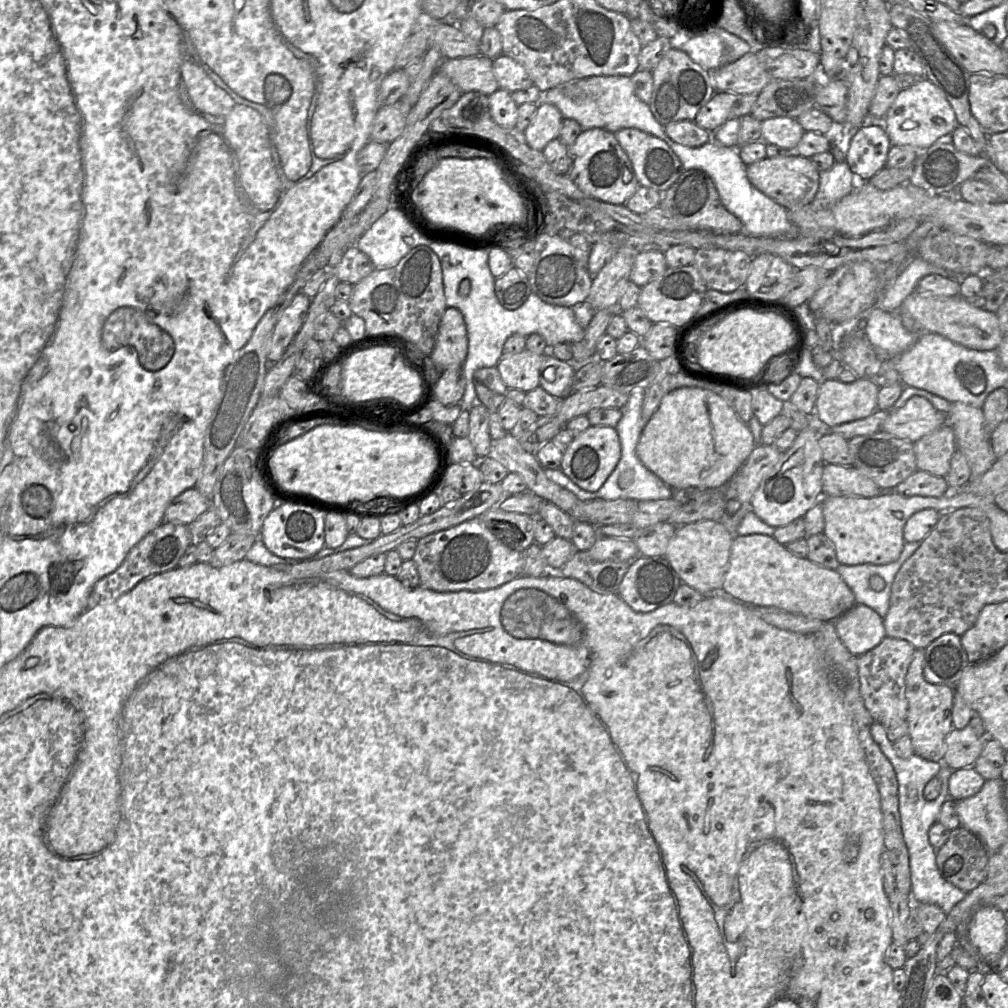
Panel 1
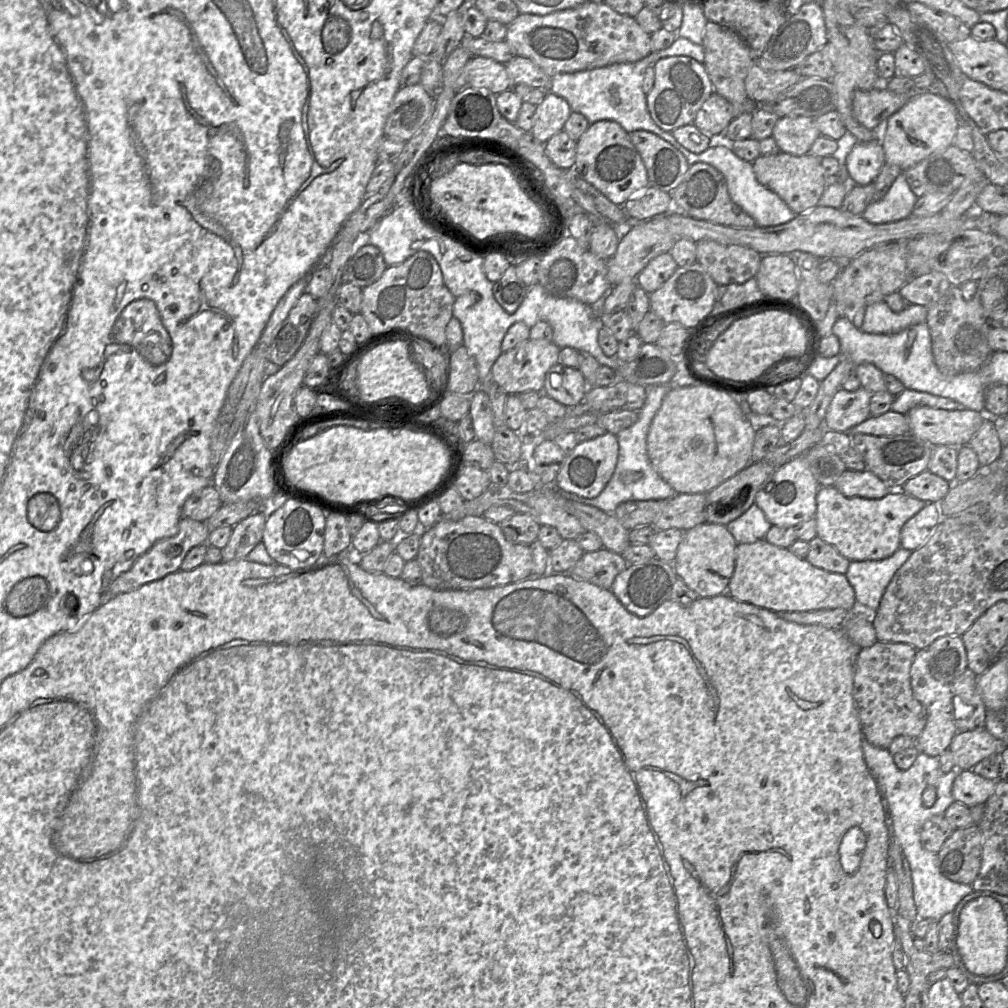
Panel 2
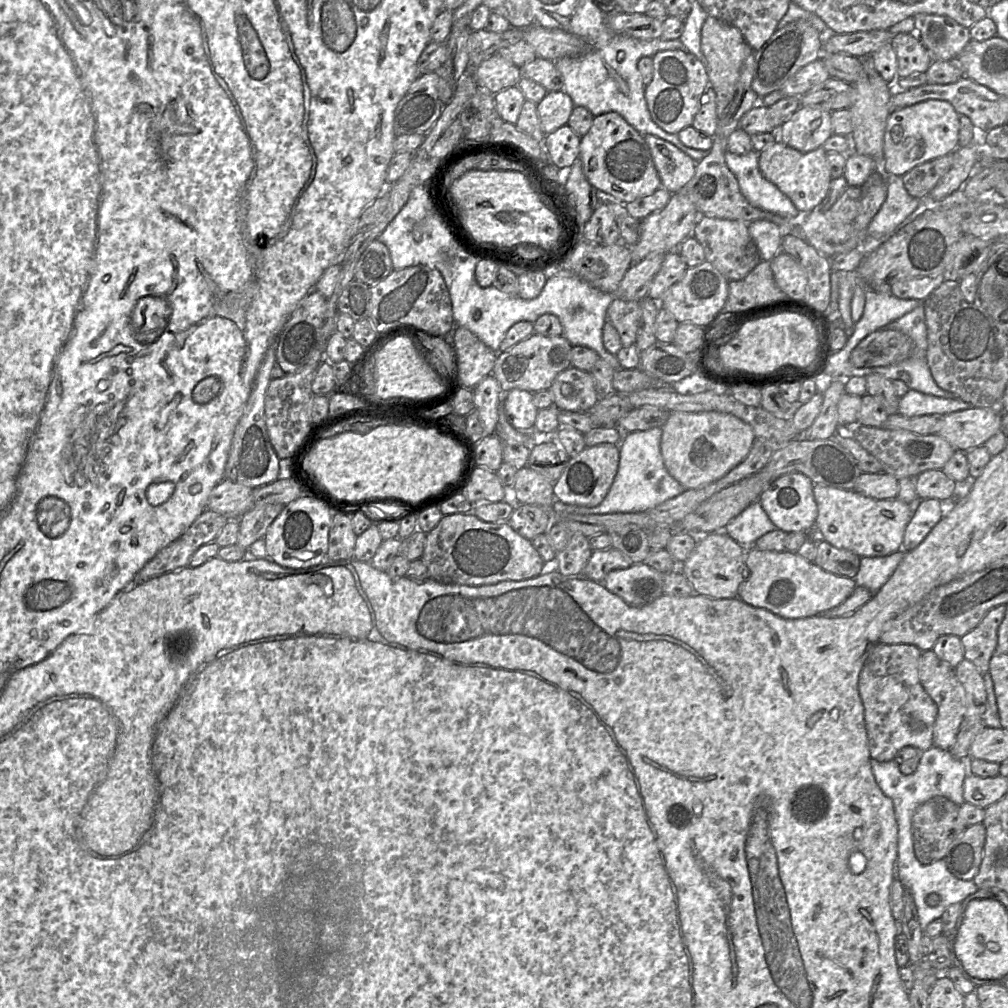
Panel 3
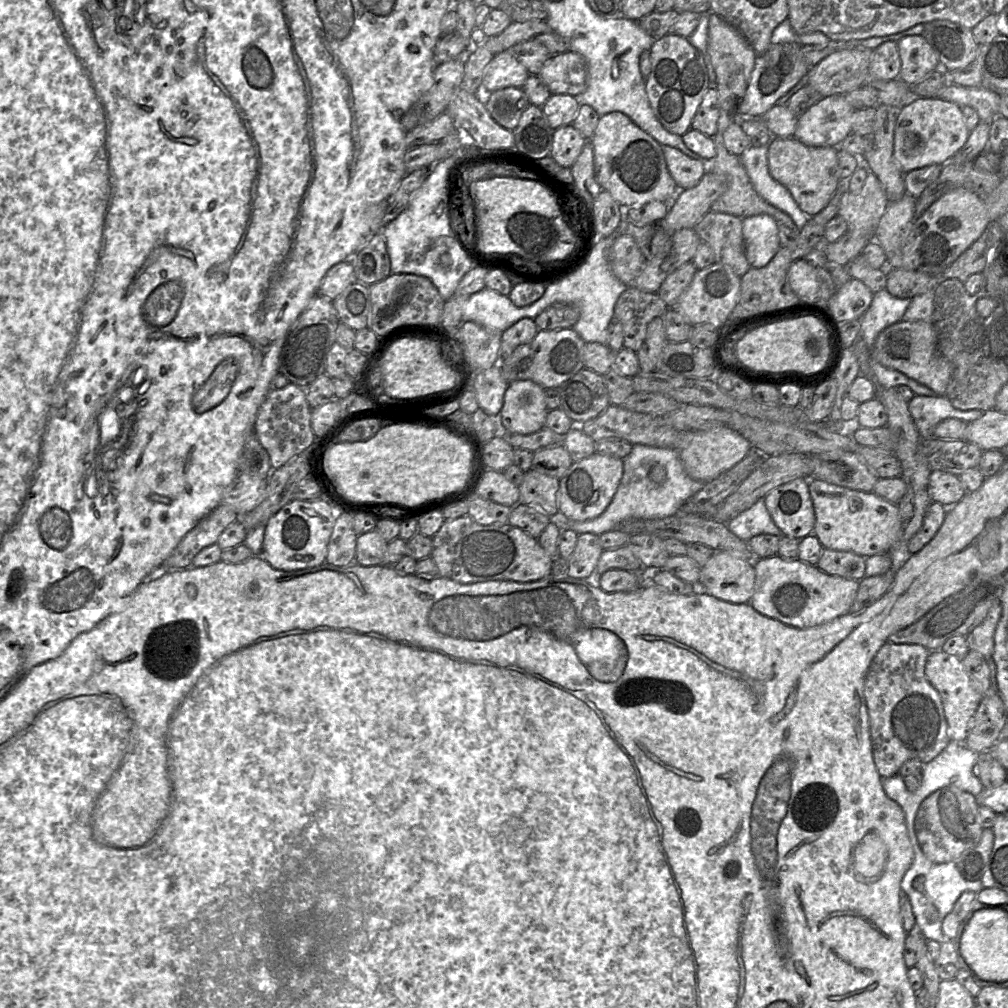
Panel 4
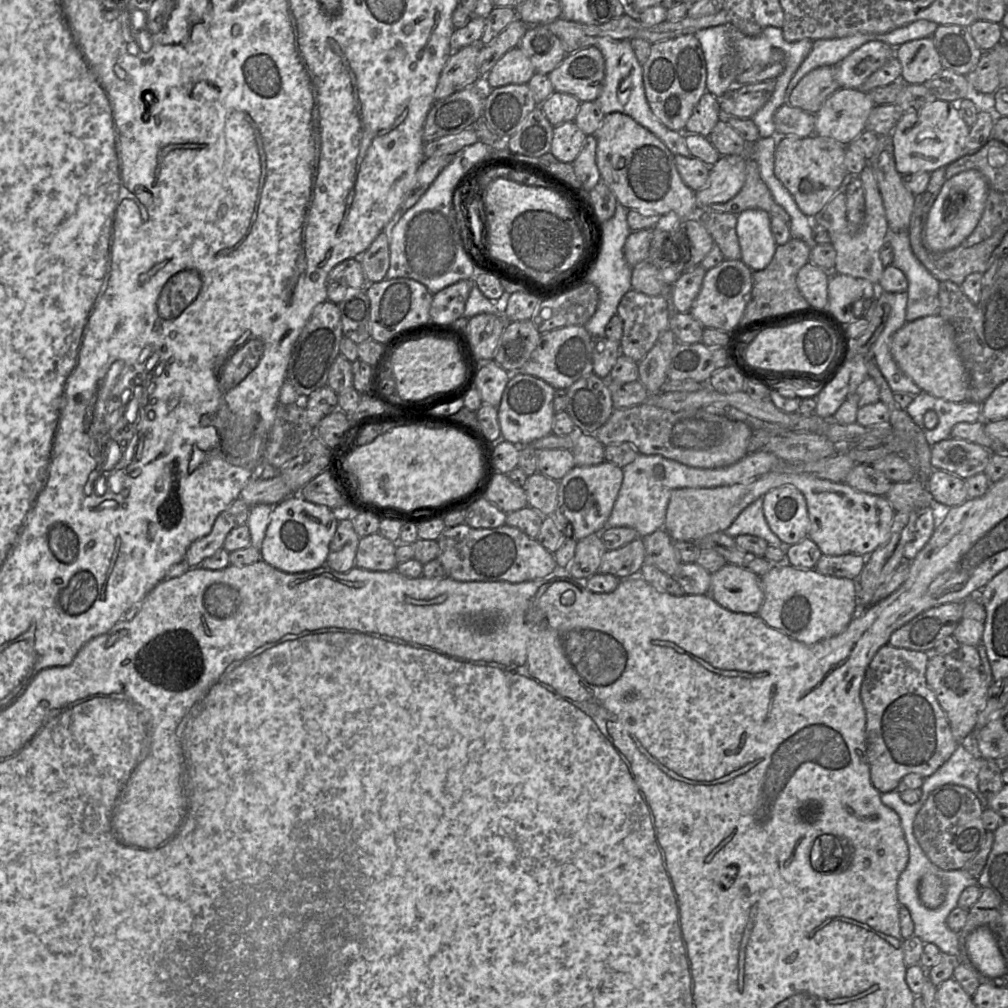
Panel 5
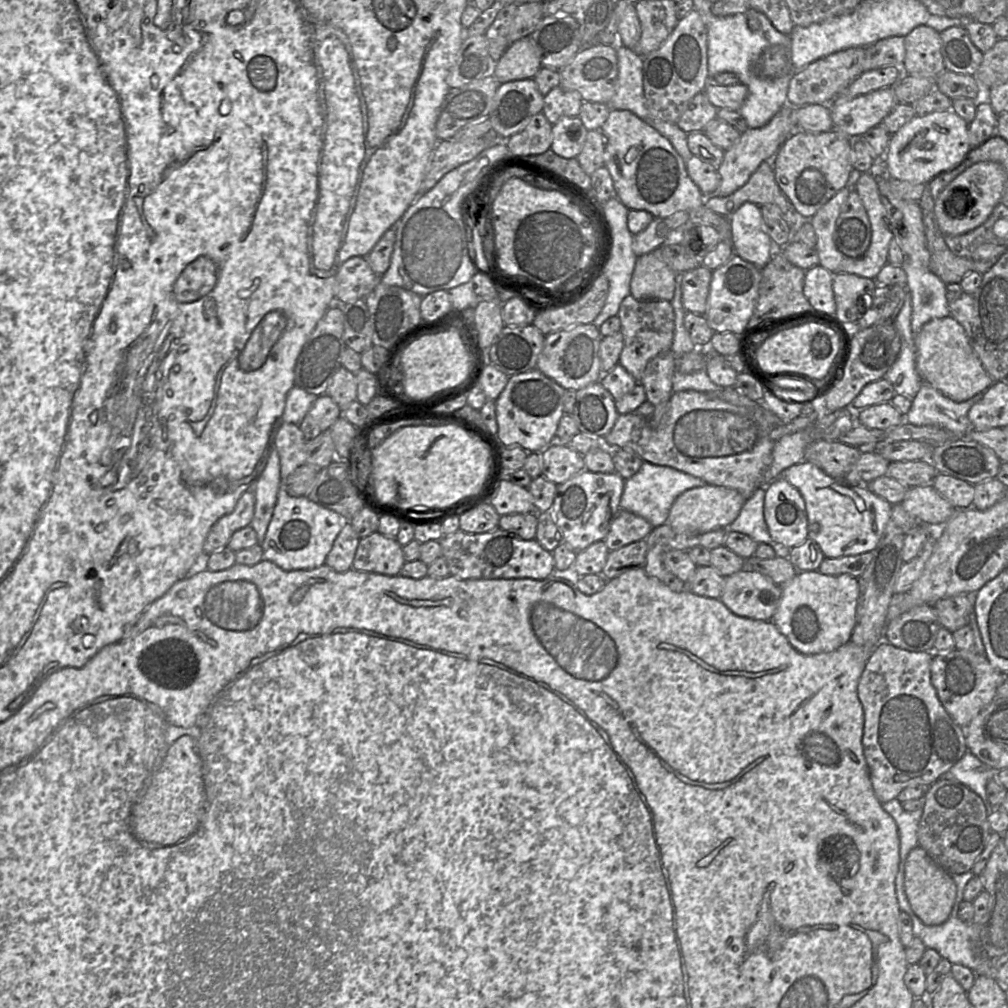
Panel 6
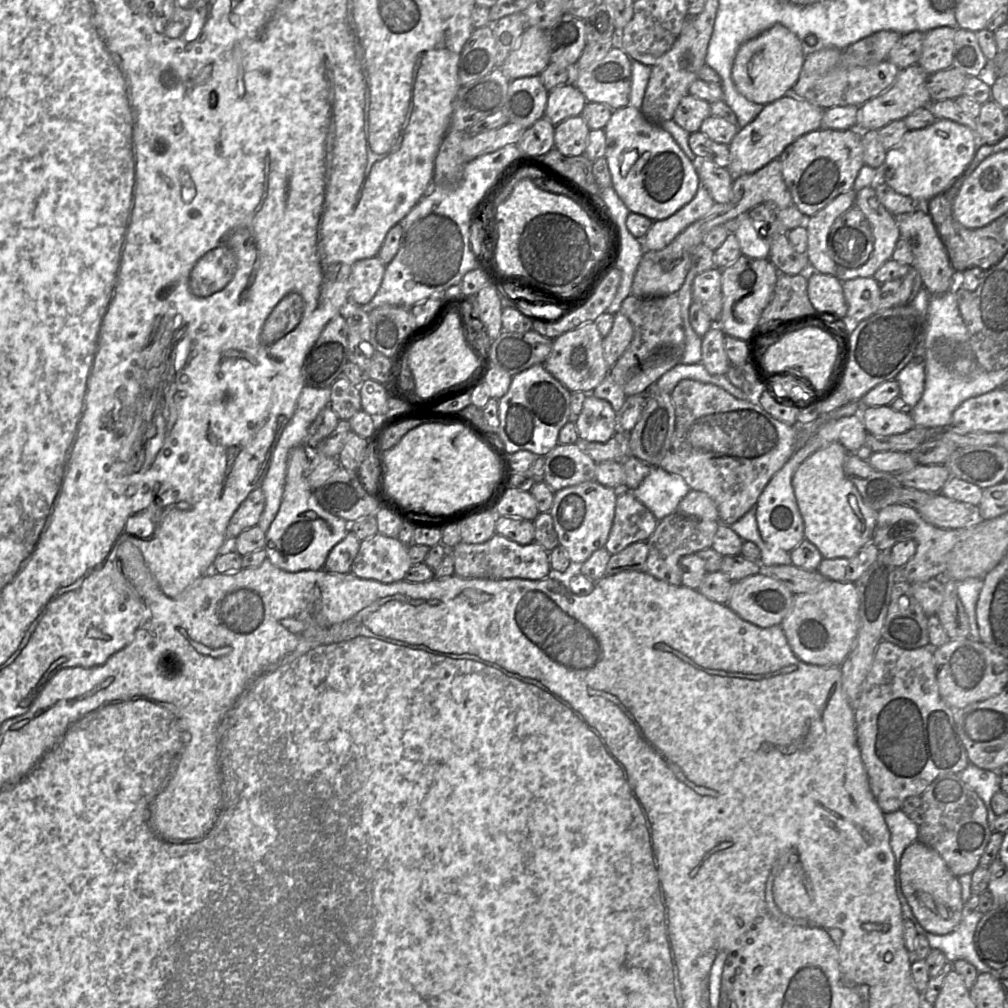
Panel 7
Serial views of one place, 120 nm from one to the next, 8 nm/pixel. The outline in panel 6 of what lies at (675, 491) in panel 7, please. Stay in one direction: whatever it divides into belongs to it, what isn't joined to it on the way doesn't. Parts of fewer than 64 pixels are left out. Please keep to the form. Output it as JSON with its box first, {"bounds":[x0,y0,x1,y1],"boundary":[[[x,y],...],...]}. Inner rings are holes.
{"bounds":[620,461,708,528],"boundary":[[[644,461],[638,472],[625,480],[620,508],[643,517],[655,528],[667,522],[670,508],[679,495],[688,489],[705,485],[708,484],[703,480],[674,468]]]}

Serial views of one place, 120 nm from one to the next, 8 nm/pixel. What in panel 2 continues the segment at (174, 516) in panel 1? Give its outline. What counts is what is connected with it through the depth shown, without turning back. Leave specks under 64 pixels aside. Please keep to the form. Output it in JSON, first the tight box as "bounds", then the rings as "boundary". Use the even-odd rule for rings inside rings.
{"bounds":[182,484,222,522],"boundary":[[[209,484],[191,494],[182,506],[182,518],[204,522],[222,505],[216,488]]]}

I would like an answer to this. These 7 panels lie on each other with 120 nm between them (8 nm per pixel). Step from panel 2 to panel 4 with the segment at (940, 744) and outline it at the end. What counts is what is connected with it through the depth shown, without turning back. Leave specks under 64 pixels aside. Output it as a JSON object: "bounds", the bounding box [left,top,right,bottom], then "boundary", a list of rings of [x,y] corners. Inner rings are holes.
{"bounds":[925,649,983,742],"boundary":[[[940,649],[929,653],[925,666],[925,675],[941,698],[950,741],[965,742],[972,719],[983,695],[974,687],[961,660]]]}

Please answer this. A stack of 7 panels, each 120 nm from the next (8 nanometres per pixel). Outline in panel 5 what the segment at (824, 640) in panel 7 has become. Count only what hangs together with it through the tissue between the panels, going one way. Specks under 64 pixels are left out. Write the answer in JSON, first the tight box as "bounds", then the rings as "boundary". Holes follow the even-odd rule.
{"bounds":[757,562,858,645],"boundary":[[[787,562],[775,564],[761,577],[764,601],[757,615],[768,626],[801,643],[812,645],[841,633],[858,613],[856,579],[823,575],[816,569],[793,567]]]}

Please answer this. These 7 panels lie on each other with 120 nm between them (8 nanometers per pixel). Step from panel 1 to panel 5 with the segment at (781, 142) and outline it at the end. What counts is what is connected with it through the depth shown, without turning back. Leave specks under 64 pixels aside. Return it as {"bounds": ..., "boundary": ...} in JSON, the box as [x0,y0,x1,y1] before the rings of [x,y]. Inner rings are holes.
{"bounds":[814,88,874,145],"boundary":[[[840,88],[814,114],[814,134],[848,145],[866,129],[867,119],[874,107],[866,92]]]}

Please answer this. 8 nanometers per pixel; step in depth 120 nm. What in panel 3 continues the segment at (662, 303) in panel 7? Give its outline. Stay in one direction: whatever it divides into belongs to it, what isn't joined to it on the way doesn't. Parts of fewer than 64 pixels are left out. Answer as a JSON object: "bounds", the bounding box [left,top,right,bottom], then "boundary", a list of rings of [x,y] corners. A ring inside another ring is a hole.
{"bounds":[607,297,640,346],"boundary":[[[615,297],[607,310],[607,319],[618,331],[623,346],[635,344],[640,317],[640,301]]]}

